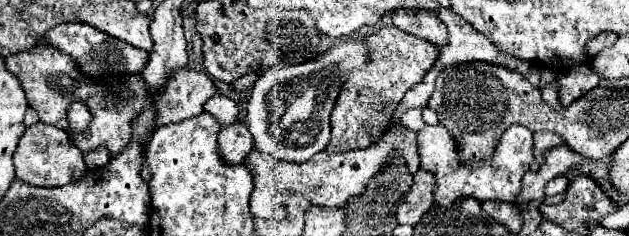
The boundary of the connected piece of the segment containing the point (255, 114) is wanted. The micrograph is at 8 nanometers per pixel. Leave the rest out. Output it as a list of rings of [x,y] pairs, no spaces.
[[[348,40],[330,48],[314,60],[290,68],[266,70],[252,88],[248,102],[248,126],[254,136],[254,148],[272,154],[274,158],[306,162],[322,152],[330,142],[330,112],[338,98],[344,76],[350,68],[364,66],[368,50],[362,40]]]

